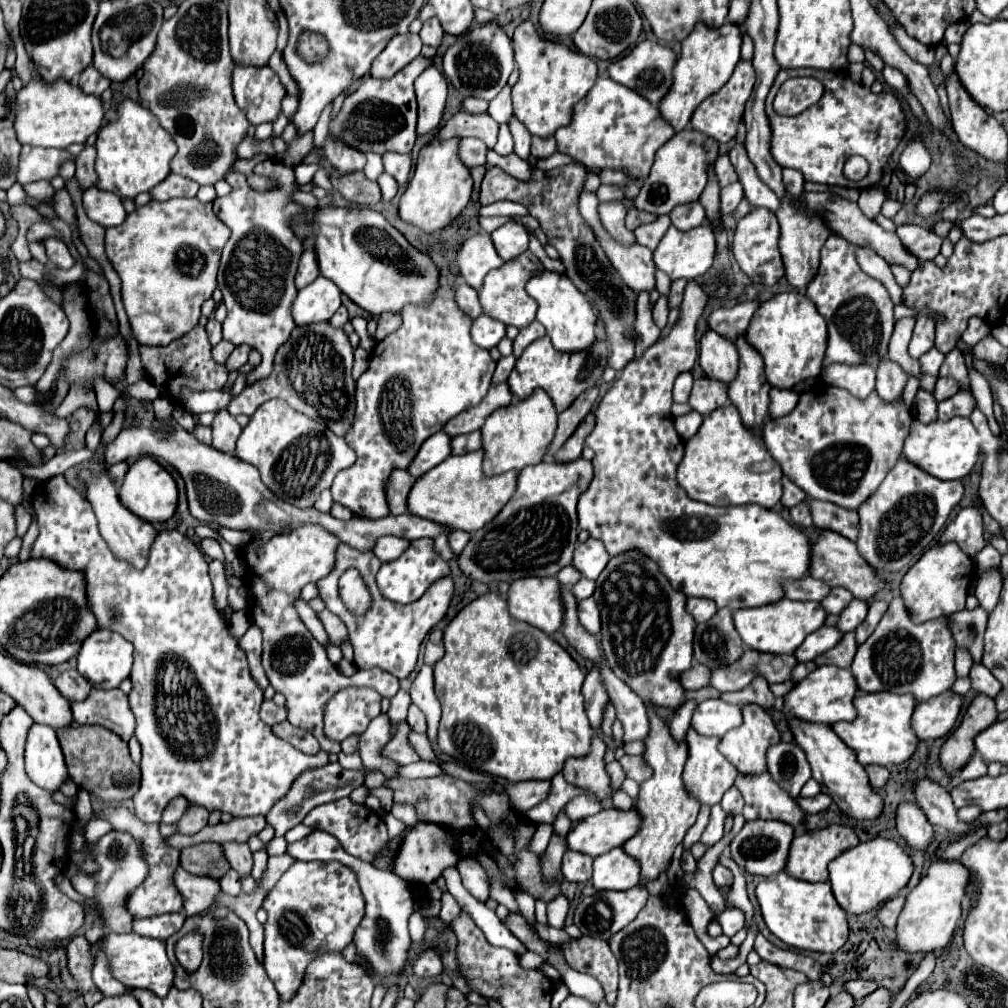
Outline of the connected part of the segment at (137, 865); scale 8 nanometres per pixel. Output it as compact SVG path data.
M113 831L113 833L105 835L97 845L95 855L97 855L97 863L101 867L97 873L93 873L93 875L81 873L73 863L69 863L65 869L65 875L71 879L73 887L79 893L95 899L101 905L101 915L105 919L105 933L111 933L111 931L129 933L133 917L125 909L125 899L127 899L127 893L133 887L137 887L139 883L143 883L143 879L147 877L147 865L141 859L141 853L139 853L139 847L137 847L133 835L125 833L125 831Z

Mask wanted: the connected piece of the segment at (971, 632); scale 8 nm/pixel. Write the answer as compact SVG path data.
M981 607L973 609L973 611L963 609L949 617L949 625L951 625L957 647L967 647L973 655L973 661L981 661L987 613Z

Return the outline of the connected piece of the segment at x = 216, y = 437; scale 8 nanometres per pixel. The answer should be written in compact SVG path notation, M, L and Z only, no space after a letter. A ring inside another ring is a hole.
M227 409L219 411L211 423L213 429L213 439L211 439L211 447L223 453L229 453L235 457L235 439L241 435L241 425L235 421L233 415L229 415Z

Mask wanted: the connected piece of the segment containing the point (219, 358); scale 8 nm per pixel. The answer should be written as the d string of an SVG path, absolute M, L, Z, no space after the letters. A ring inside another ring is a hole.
M223 339L221 343L217 343L217 345L213 347L213 359L215 359L217 363L225 363L225 361L229 359L229 355L231 355L233 349L235 349L235 345Z

